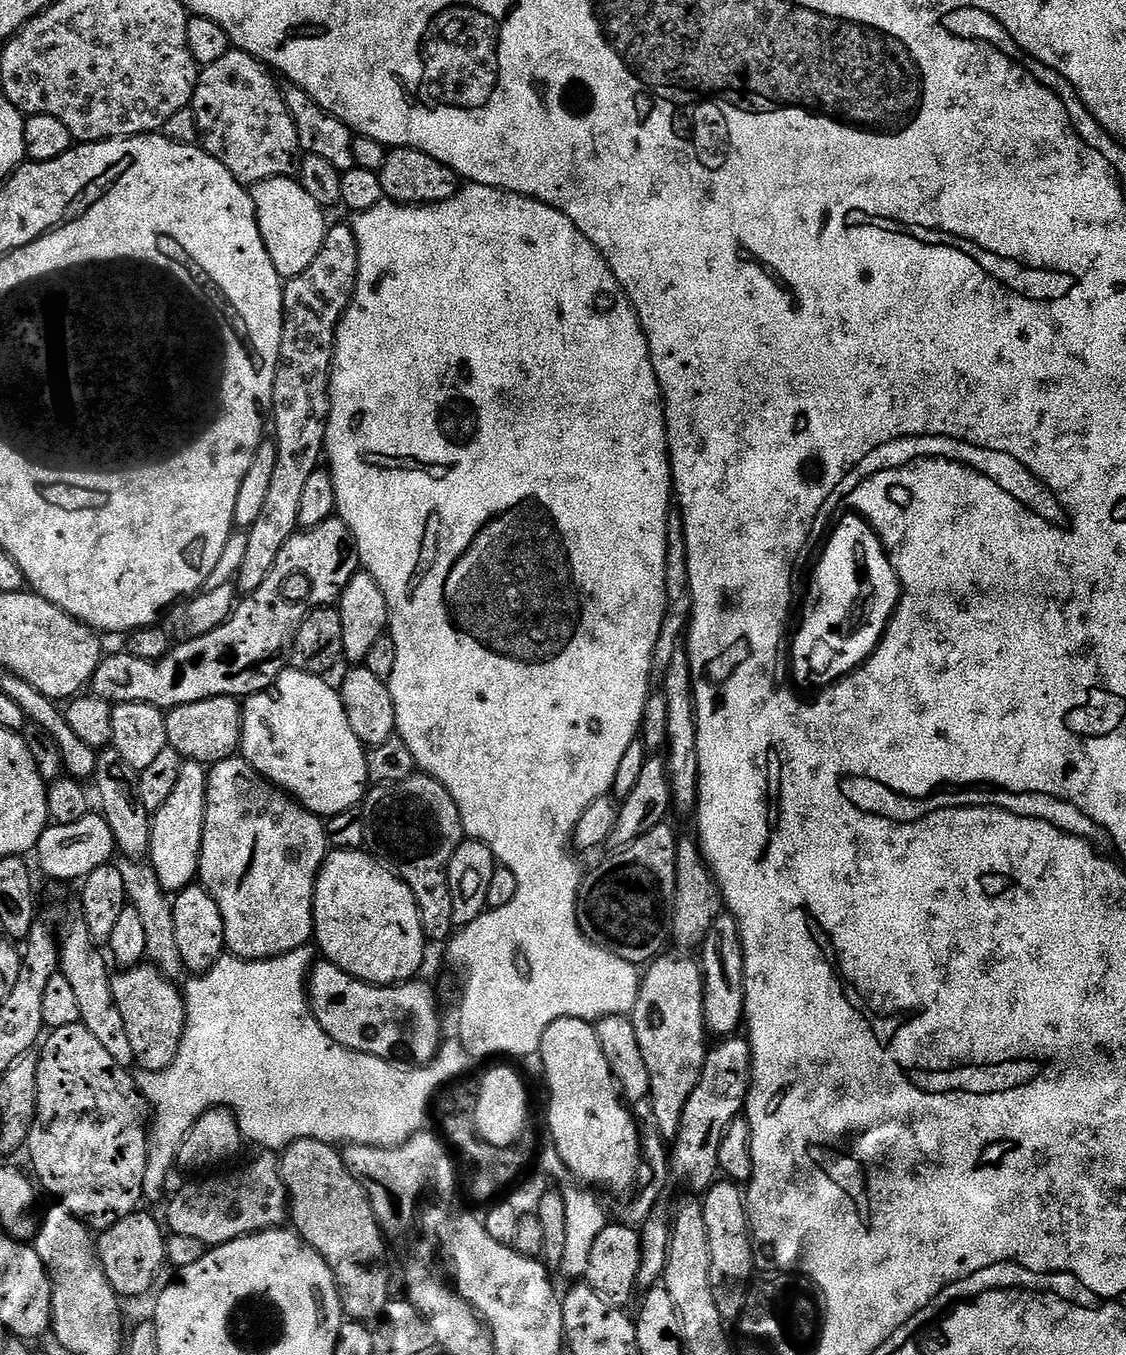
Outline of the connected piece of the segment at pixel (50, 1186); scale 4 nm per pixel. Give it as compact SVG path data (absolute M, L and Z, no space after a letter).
M84 1024L62 1026L49 1031L47 1036L44 1049L42 1044L38 1052L36 1120L26 1145L26 1153L32 1159L31 1171L39 1187L43 1191L45 1188L59 1207L90 1222L93 1229L103 1230L137 1211L144 1200L142 1178L146 1174L150 1135L144 1096L136 1086L133 1073L118 1066Z

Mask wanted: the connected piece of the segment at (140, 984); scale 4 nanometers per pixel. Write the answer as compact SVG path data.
M148 962L117 973L112 976L112 993L118 1010L122 1010L122 1022L126 1022L126 1034L130 1034L130 1046L134 1046L135 1067L141 1072L166 1070L178 1054L184 1033L183 991Z

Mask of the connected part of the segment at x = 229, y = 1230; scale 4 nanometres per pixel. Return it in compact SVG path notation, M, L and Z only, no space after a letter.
M260 1154L245 1172L237 1174L236 1180L204 1180L201 1184L184 1184L173 1194L172 1201L170 1200L171 1196L167 1201L167 1204L169 1203L167 1231L199 1238L206 1246L234 1242L255 1232L281 1227L290 1216L290 1201L287 1192L284 1191L280 1161L272 1154Z

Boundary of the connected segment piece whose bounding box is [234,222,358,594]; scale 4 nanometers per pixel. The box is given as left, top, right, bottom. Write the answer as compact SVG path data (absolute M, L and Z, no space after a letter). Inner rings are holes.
M333 223L326 230L326 238L322 238L322 250L318 250L314 262L310 262L302 274L287 277L284 284L284 325L270 409L270 428L276 431L277 461L274 462L274 474L262 515L252 528L247 529L246 550L234 581L241 593L258 590L258 586L266 582L274 558L278 558L282 546L286 546L300 528L298 509L306 481L321 467L325 455L336 328L356 294L357 274L358 242L352 225Z

